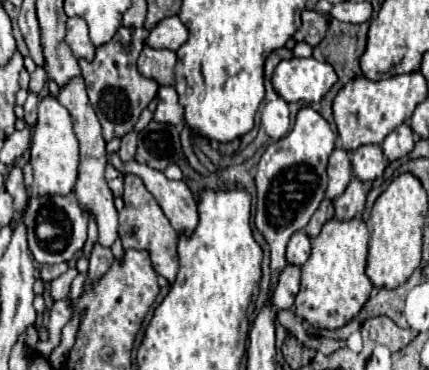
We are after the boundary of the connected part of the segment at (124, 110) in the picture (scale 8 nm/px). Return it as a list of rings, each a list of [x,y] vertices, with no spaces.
[[[120,27],[104,47],[96,49],[96,57],[92,63],[80,59],[80,69],[86,83],[88,99],[102,123],[102,133],[106,141],[112,141],[114,137],[124,137],[128,131],[132,131],[142,109],[148,107],[148,103],[154,99],[158,91],[158,83],[142,77],[136,69],[136,59],[144,47],[146,37],[148,31],[144,27],[134,29],[134,33],[128,27]]]

